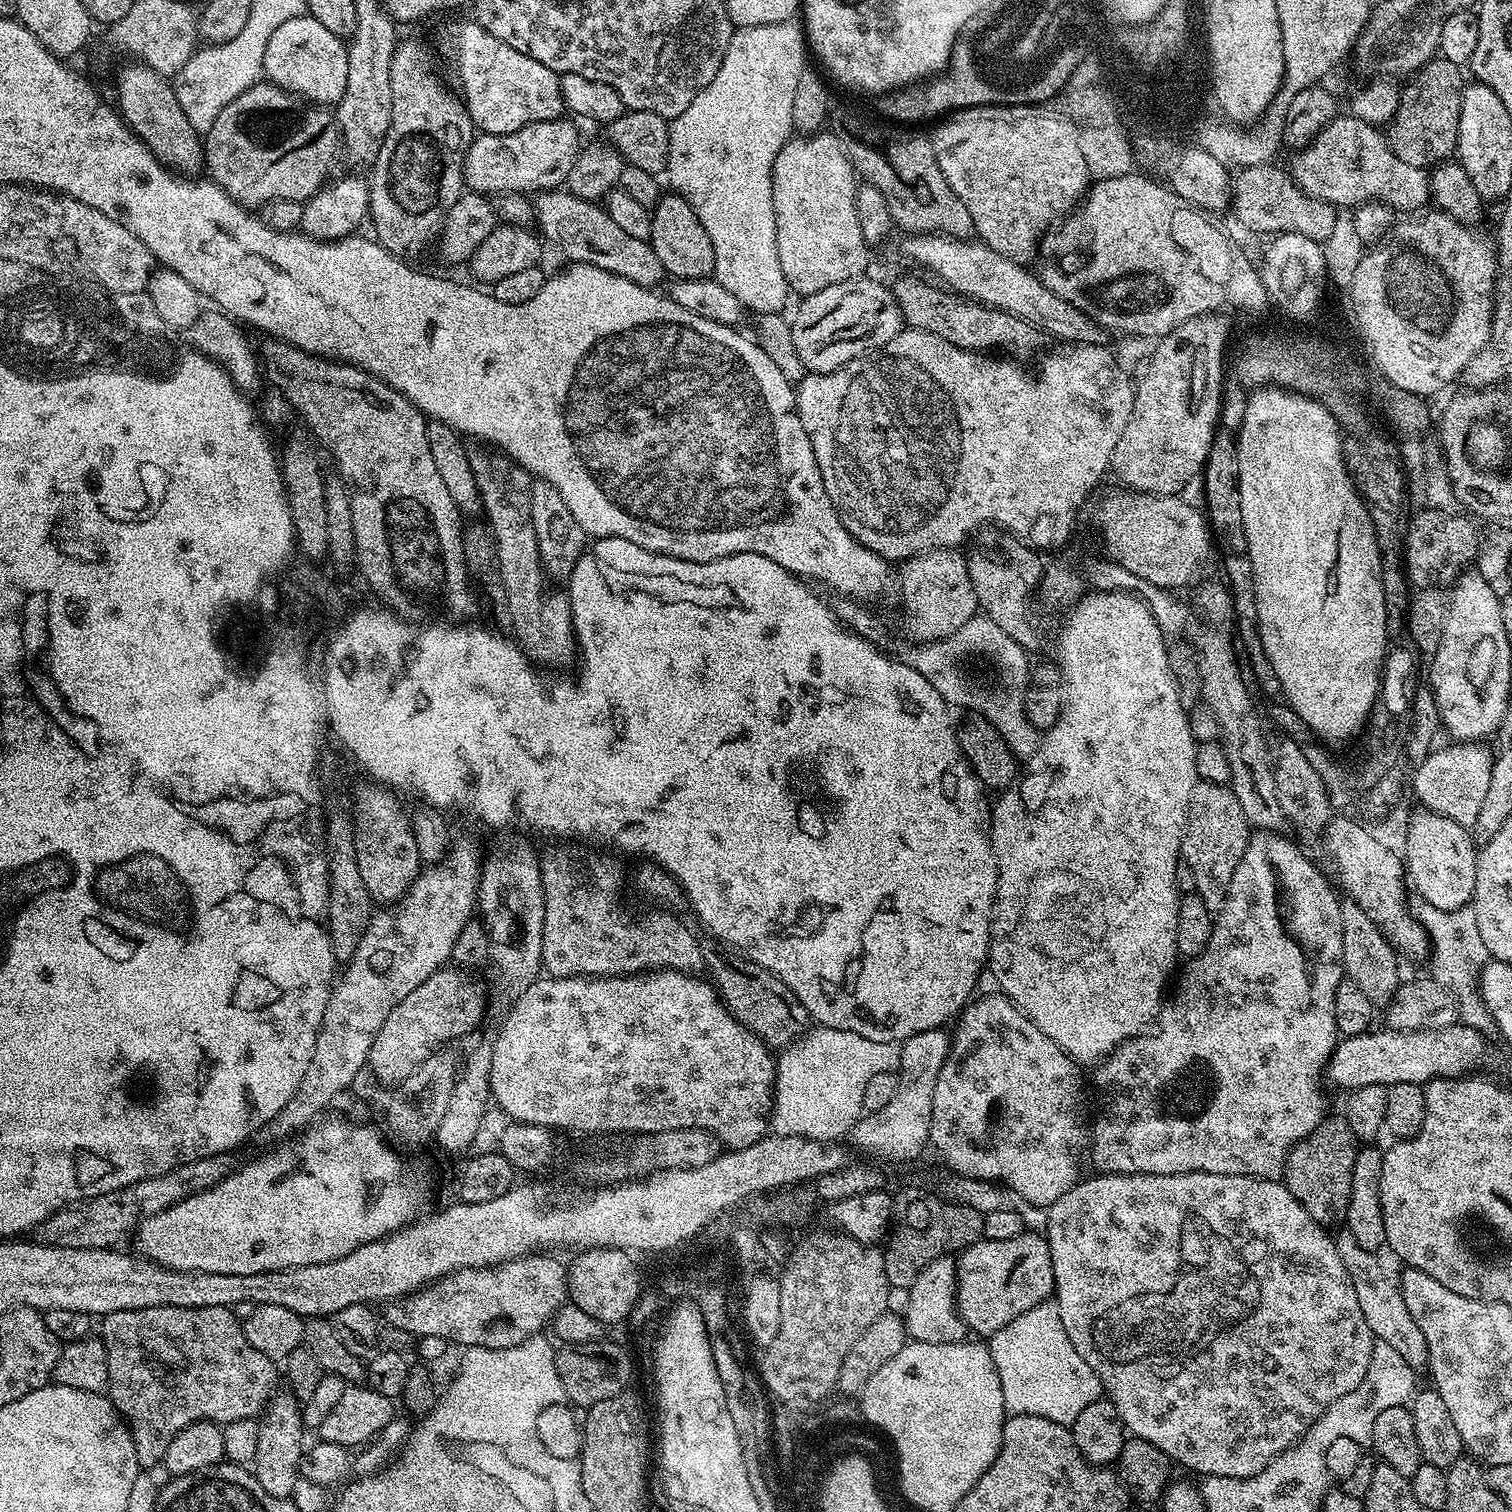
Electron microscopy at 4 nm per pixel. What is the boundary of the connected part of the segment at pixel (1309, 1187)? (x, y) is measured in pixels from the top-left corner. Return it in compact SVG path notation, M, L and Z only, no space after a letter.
M1329 1115L1306 1138L1297 1140L1284 1159L1282 1182L1298 1198L1298 1202L1322 1226L1345 1219L1350 1206L1350 1186L1354 1174L1354 1158L1358 1151L1356 1135L1343 1115Z

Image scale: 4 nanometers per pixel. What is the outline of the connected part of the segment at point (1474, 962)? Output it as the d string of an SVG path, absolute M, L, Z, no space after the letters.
M1413 895L1410 900L1410 911L1428 934L1430 961L1432 960L1431 979L1439 980L1445 986L1464 984L1471 976L1473 979L1488 963L1490 957L1486 950L1486 942L1482 942L1478 918L1474 918L1472 907L1465 906L1447 912L1438 910L1438 906L1430 906L1430 902L1426 902L1421 896Z

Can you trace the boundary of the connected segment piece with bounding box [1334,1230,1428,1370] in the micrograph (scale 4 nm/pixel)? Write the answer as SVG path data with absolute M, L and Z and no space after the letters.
M1346 1230L1335 1233L1336 1249L1342 1258L1342 1266L1350 1274L1350 1282L1354 1286L1354 1294L1358 1294L1358 1306L1366 1318L1366 1326L1370 1326L1373 1337L1376 1340L1386 1342L1386 1346L1394 1346L1410 1366L1420 1370L1428 1363L1428 1351L1426 1350L1426 1338L1422 1338L1422 1330L1414 1318L1410 1318L1410 1310L1406 1310L1406 1302L1402 1298L1397 1281L1388 1277L1386 1269L1380 1265L1380 1256L1370 1250L1362 1250L1354 1238Z

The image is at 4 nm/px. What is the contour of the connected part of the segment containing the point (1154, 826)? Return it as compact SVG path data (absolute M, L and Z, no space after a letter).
M1115 590L1099 591L1094 593L1093 596L1091 594L1085 594L1081 597L1071 615L1071 628L1068 632L1064 633L1064 655L1062 661L1058 664L1062 681L1062 707L1059 718L1054 722L1052 728L1047 729L1043 733L1036 752L1027 759L1026 767L1028 769L1025 772L1023 769L1018 783L1007 789L1001 795L1004 797L997 804L993 803L990 808L990 839L992 841L992 853L996 856L996 901L992 904L992 931L988 933L987 971L989 973L992 971L992 976L996 979L997 986L1000 987L997 989L1003 995L1007 996L1025 1016L1028 1016L1030 1022L1034 1022L1034 1026L1038 1026L1038 1030L1042 1030L1042 1034L1046 1034L1046 1038L1050 1038L1055 1042L1068 1057L1075 1060L1077 1065L1080 1066L1085 1066L1084 1064L1089 1064L1089 1066L1095 1065L1097 1062L1103 1060L1105 1056L1109 1056L1118 1045L1134 1036L1141 1035L1149 1027L1147 1024L1151 1020L1153 1023L1157 1019L1162 1007L1162 1001L1166 996L1164 994L1164 983L1167 982L1168 975L1171 974L1176 960L1178 961L1176 931L1178 930L1178 906L1180 905L1180 901L1178 899L1178 891L1176 892L1176 863L1179 865L1182 860L1180 843L1184 837L1184 827L1188 822L1188 803L1190 802L1190 794L1198 782L1195 770L1195 750L1197 742L1190 734L1190 722L1188 721L1185 705L1180 705L1180 692L1176 689L1176 680L1172 677L1171 670L1168 669L1168 652L1164 649L1164 640L1166 641L1165 633L1161 632L1158 624L1154 622L1154 616L1150 614L1150 610L1144 605L1140 597Z

